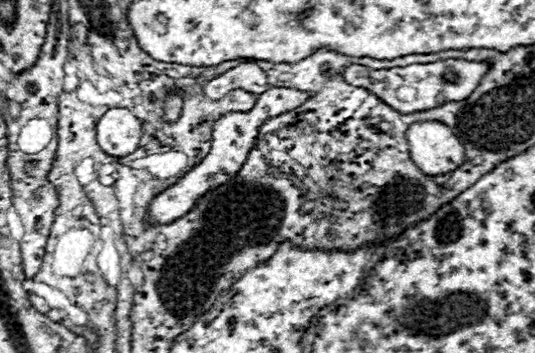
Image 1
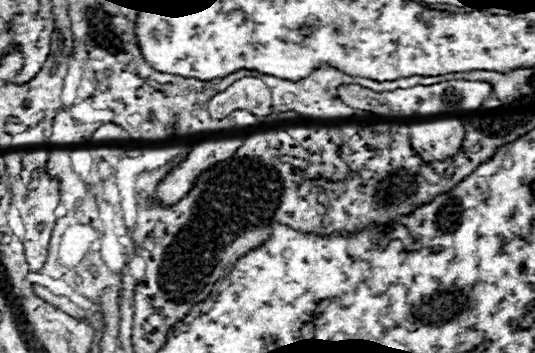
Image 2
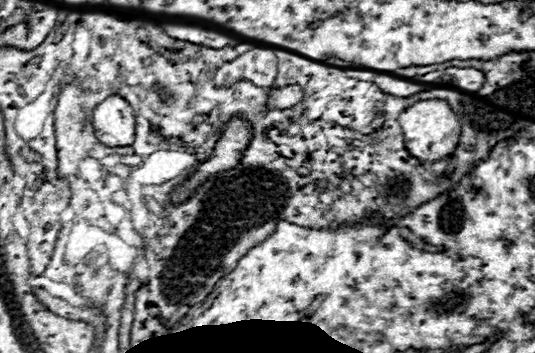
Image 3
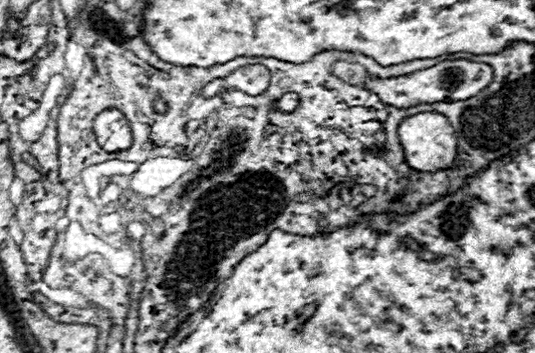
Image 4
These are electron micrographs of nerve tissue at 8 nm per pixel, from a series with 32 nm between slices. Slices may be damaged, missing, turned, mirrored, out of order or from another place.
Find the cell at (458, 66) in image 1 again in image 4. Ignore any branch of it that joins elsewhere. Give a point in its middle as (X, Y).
(449, 81)

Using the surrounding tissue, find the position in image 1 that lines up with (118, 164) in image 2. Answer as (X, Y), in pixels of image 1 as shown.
(121, 179)

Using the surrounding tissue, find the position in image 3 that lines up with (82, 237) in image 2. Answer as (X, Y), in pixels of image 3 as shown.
(86, 239)

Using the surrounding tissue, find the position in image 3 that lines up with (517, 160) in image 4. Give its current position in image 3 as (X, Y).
(518, 142)

